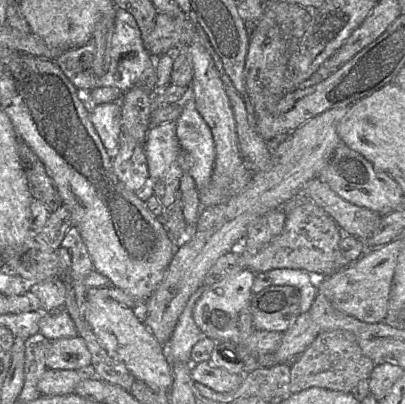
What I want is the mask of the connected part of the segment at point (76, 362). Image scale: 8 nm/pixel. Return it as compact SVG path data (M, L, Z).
M83 338L52 340L46 353L46 367L59 370L80 370L91 364L91 353Z

